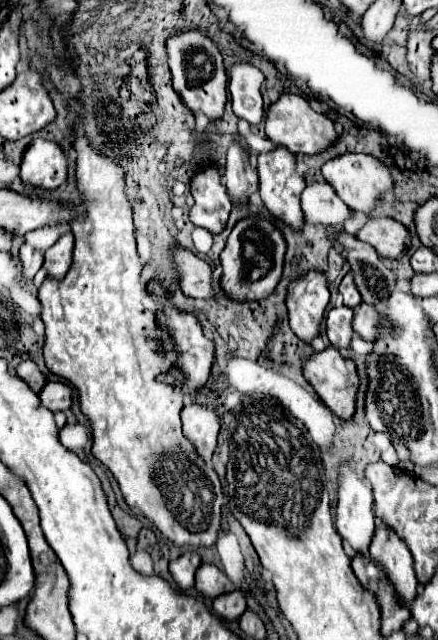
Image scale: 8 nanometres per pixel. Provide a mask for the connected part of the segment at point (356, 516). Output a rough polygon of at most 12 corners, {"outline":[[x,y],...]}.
{"outline":[[341,466],[337,532],[367,554],[373,532],[369,484]]}

